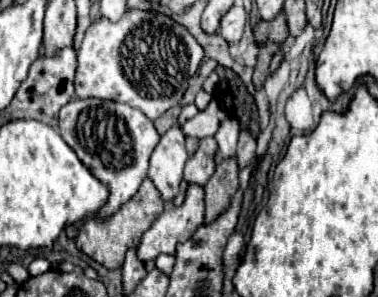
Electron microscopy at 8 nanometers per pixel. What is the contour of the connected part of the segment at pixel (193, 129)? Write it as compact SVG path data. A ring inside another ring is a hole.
M212 99L204 111L200 111L196 117L188 119L182 125L182 131L184 131L184 135L204 139L204 137L210 137L210 135L214 135L218 131L220 121L224 117L226 117L226 111L218 105L218 101Z

